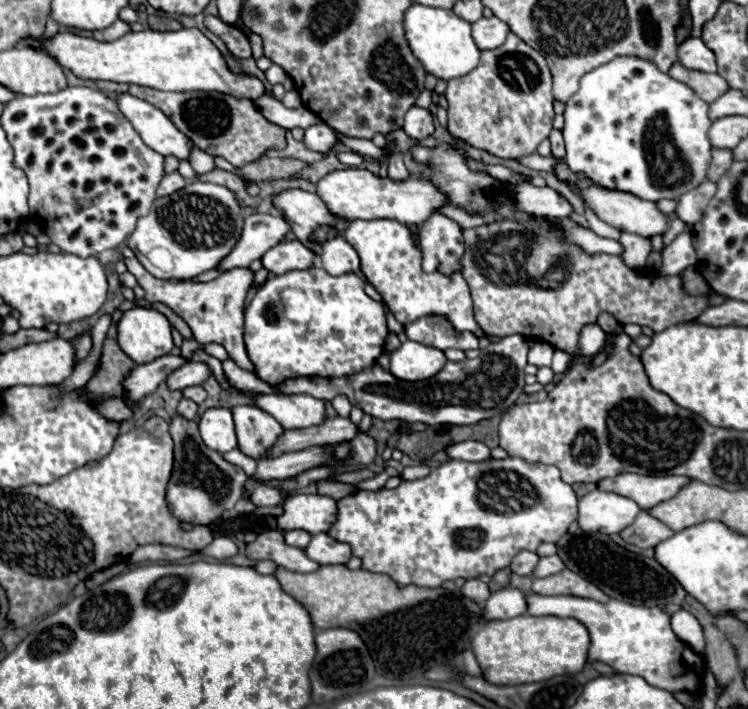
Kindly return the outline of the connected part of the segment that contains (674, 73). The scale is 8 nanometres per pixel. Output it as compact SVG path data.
M674 63L670 67L668 75L676 81L686 83L706 103L712 103L712 99L718 99L724 91L728 91L728 83L724 83L724 79L720 79L720 75L692 71L692 69L686 69L680 63Z

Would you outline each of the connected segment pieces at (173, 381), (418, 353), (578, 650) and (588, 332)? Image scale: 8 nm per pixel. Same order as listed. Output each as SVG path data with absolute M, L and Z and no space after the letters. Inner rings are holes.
M190 361L166 377L166 387L172 391L182 391L192 385L202 385L208 377L210 377L210 371L206 363Z
M404 341L396 351L390 351L390 371L398 379L430 379L444 367L446 355L436 349L416 341Z
M528 613L506 619L506 621L488 621L472 639L472 651L482 667L484 679L494 685L522 685L522 683L536 683L556 675L576 675L588 663L588 647L590 635L588 629L572 617L532 617Z
M590 323L590 325L582 327L580 337L578 337L578 349L582 355L592 357L604 345L606 345L606 331L602 331L602 327L598 323Z

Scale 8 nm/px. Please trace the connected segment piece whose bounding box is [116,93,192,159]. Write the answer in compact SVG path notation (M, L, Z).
M118 93L116 105L148 147L162 153L164 157L176 155L178 159L188 159L192 141L182 131L178 131L158 107L130 93Z

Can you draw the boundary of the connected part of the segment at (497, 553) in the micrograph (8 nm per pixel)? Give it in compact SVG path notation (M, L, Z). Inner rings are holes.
M518 457L480 463L460 463L452 459L436 467L424 479L404 481L396 489L356 491L340 499L338 519L328 533L338 541L350 543L352 553L364 559L362 567L366 571L386 573L400 585L416 583L420 587L440 587L444 581L458 577L492 577L496 571L510 565L516 551L536 551L540 543L556 543L576 517L578 497L572 485L564 483L560 471L552 465L528 463Z

